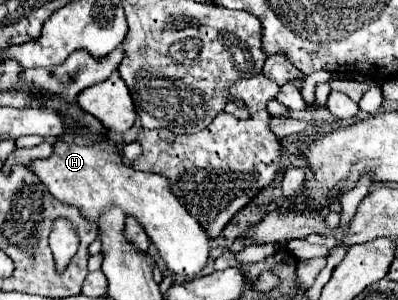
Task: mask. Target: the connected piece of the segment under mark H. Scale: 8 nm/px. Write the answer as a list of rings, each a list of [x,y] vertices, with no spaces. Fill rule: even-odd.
[[[55,97],[41,99],[37,103],[63,111],[67,127],[65,135],[53,143],[53,155],[31,163],[33,173],[43,181],[49,193],[59,201],[77,207],[81,215],[95,225],[99,225],[105,209],[123,209],[125,217],[133,217],[145,229],[149,241],[157,247],[165,267],[173,275],[197,277],[209,261],[209,237],[171,193],[167,179],[155,173],[137,173],[125,165],[121,153],[115,149],[115,141],[109,137],[109,131],[103,129],[95,117],[83,113],[77,103],[69,105]]]

